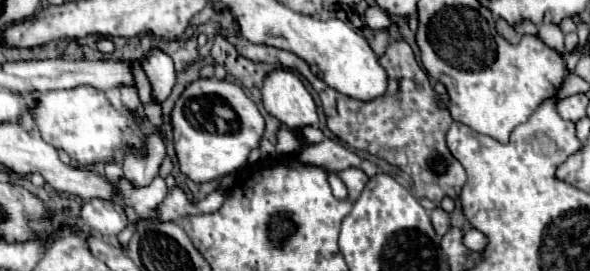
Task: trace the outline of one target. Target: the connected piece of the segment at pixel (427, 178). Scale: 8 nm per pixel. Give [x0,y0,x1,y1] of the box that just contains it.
[223,22,465,202]

